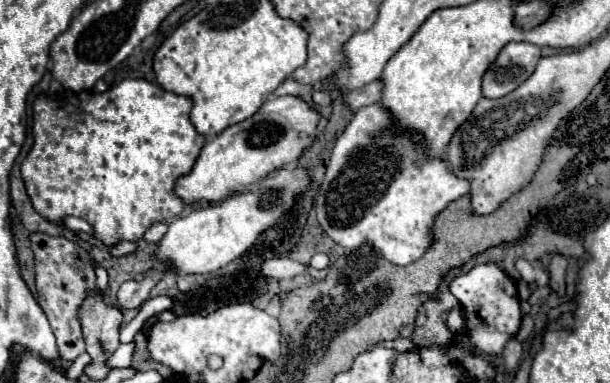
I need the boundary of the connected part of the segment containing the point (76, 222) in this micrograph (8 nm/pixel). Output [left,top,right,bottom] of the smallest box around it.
[64,217,94,235]

